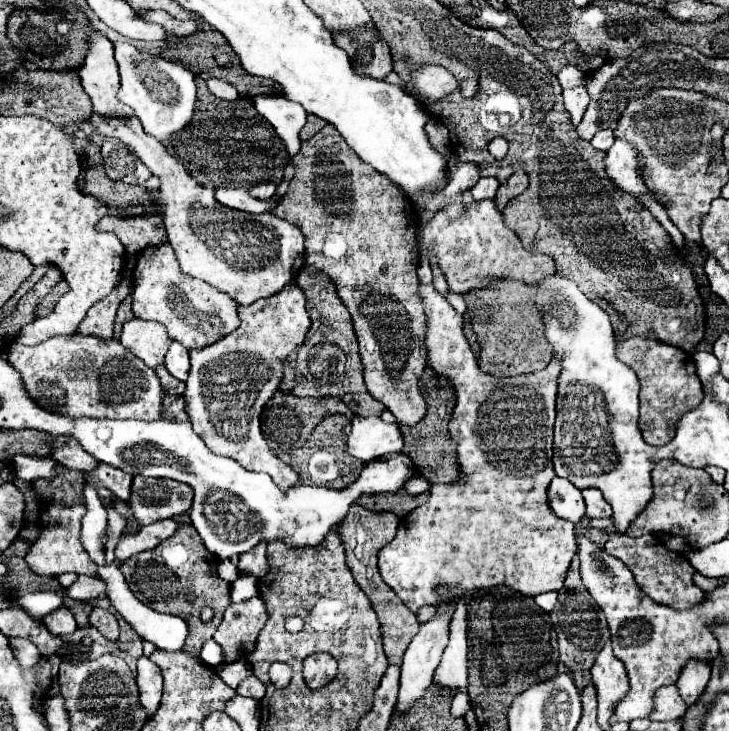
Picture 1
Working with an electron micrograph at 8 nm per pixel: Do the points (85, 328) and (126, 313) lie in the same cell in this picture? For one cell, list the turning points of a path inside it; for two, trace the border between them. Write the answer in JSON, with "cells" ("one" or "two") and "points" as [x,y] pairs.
{"cells":"two","points":[[113,338],[114,321],[117,315],[118,307],[122,304],[122,301],[124,301],[124,299],[126,299],[126,297],[130,294]]}

